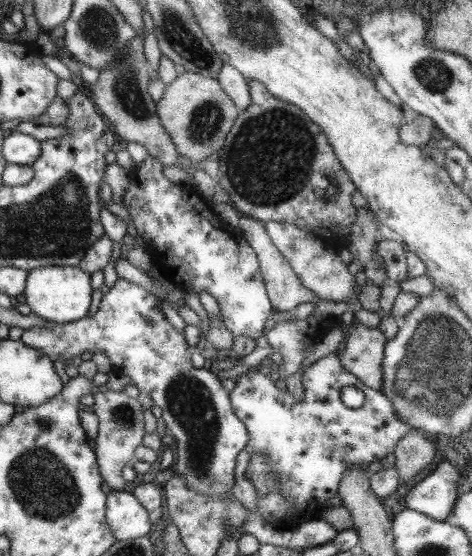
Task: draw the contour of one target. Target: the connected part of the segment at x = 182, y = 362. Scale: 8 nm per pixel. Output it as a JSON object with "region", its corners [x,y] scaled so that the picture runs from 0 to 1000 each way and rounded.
{"region":[[[248,500],[239,514],[229,520],[229,525],[216,531],[206,563],[201,563],[197,570],[189,570],[184,567],[163,577],[153,577],[138,583],[95,577],[93,586],[72,586],[68,590],[51,592],[42,604],[42,612],[53,621],[87,631],[87,635],[95,637],[110,649],[110,653],[119,646],[133,651],[138,646],[150,646],[159,638],[169,638],[176,633],[197,637],[199,631],[218,631],[233,649],[237,664],[235,671],[271,678],[278,692],[286,694],[294,705],[311,707],[311,710],[316,710],[322,718],[324,727],[341,734],[343,752],[339,763],[345,764],[339,766],[354,768],[354,772],[362,777],[362,782],[367,782],[367,793],[371,793],[371,829],[364,831],[369,844],[367,849],[390,865],[392,876],[409,887],[424,887],[426,890],[436,890],[439,894],[487,894],[492,892],[492,876],[496,871],[496,840],[500,838],[500,822],[523,797],[525,775],[519,772],[515,761],[498,750],[498,745],[487,730],[483,707],[472,701],[466,692],[466,685],[451,671],[451,664],[441,658],[432,664],[413,664],[405,656],[400,647],[405,626],[392,617],[386,597],[388,595],[367,592],[367,586],[350,574],[343,552],[339,550],[339,540],[333,538],[333,534],[288,509]]]}

